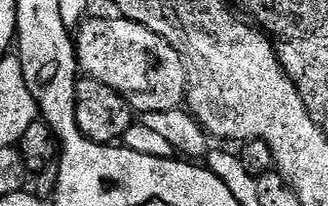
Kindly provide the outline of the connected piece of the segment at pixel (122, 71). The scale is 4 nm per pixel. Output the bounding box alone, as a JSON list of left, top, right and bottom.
[74,17,188,113]

